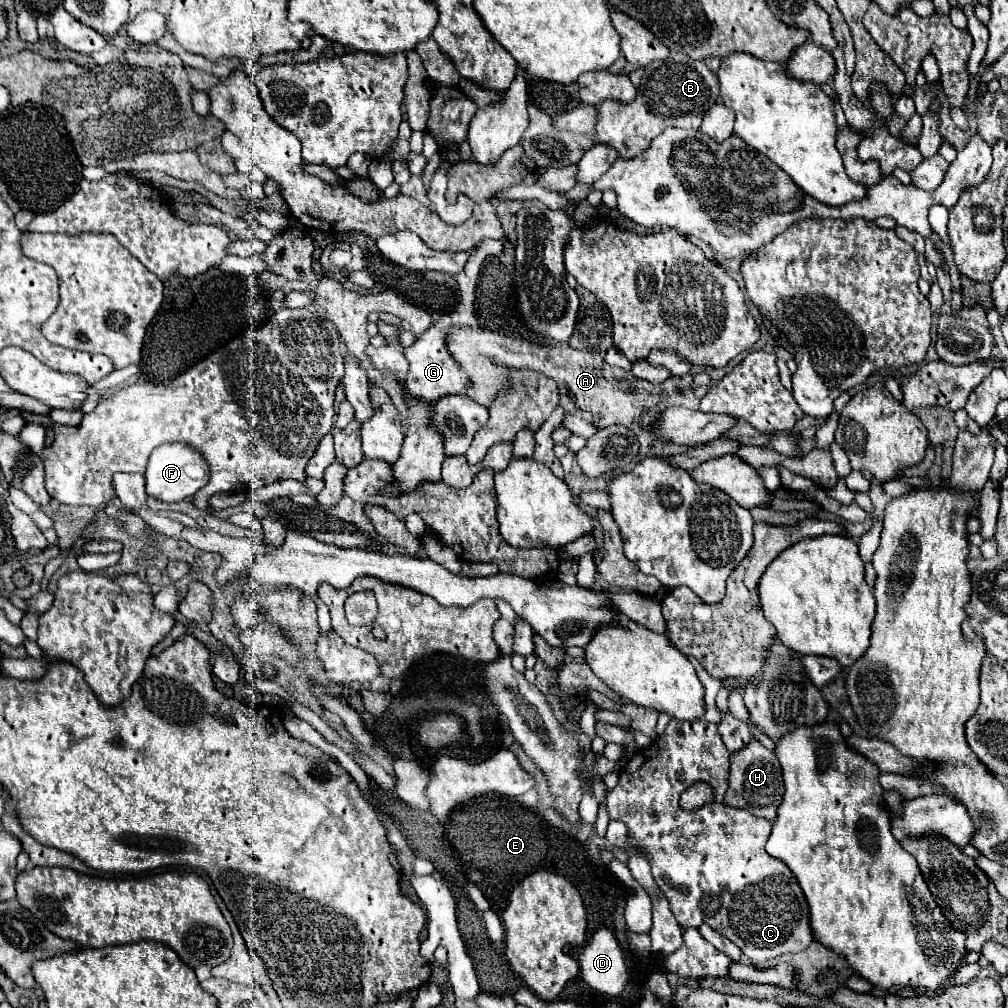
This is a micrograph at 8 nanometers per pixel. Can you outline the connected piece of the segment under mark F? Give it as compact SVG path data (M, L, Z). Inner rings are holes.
M164 443L150 453L146 467L146 493L154 499L176 503L192 497L198 489L202 489L210 479L208 463L202 461L198 449L184 443Z

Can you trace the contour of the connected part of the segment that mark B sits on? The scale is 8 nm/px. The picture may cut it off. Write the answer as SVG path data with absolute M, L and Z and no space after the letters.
M670 53L668 59L654 61L644 67L644 87L638 87L638 95L632 103L608 99L596 107L596 137L600 143L616 149L622 159L638 157L666 127L698 129L706 109L718 101L718 95L718 77L704 61L690 61L690 57L682 53Z

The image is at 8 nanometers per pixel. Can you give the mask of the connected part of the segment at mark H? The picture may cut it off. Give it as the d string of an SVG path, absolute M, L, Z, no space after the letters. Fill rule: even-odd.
M752 739L744 749L730 755L730 787L724 797L728 805L748 809L758 817L774 821L782 795L784 795L784 783L778 757L772 751L768 751L758 739Z

